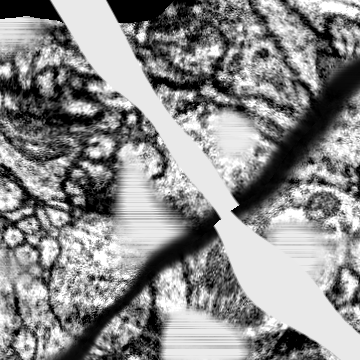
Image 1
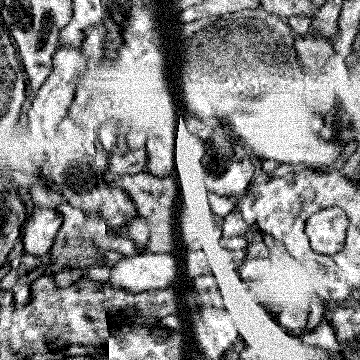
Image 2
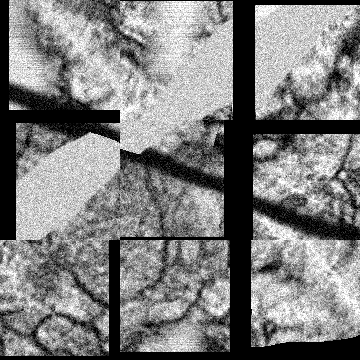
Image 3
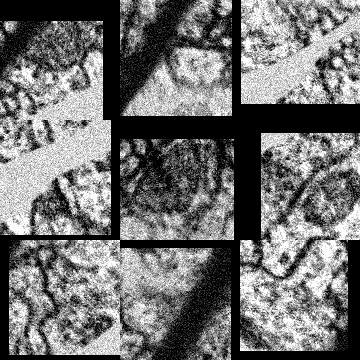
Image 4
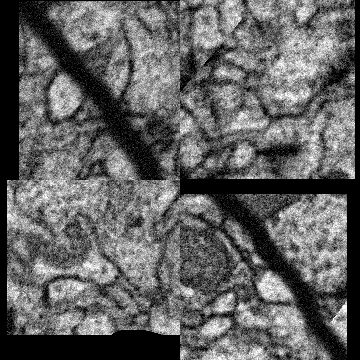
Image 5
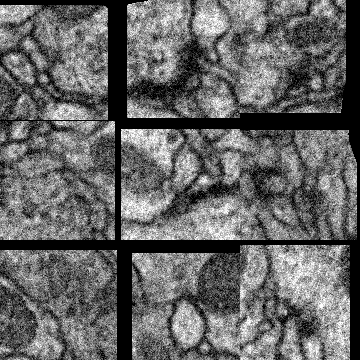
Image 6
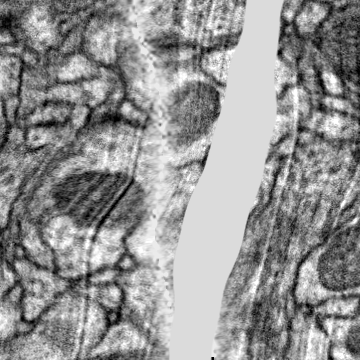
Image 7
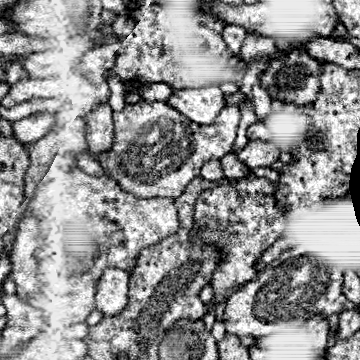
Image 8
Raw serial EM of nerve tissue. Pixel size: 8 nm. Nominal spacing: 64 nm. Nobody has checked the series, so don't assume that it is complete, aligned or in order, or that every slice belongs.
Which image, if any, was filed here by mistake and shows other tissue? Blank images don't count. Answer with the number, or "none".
2

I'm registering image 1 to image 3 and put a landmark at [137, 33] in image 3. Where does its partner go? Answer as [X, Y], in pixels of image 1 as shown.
[249, 94]

